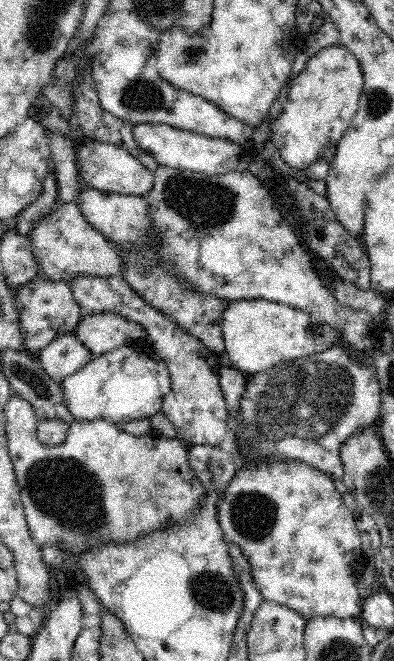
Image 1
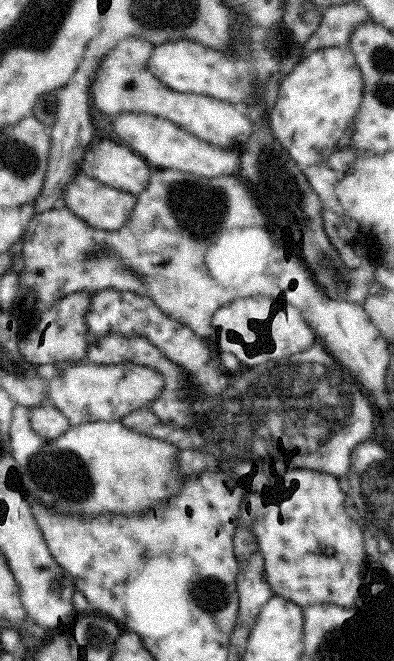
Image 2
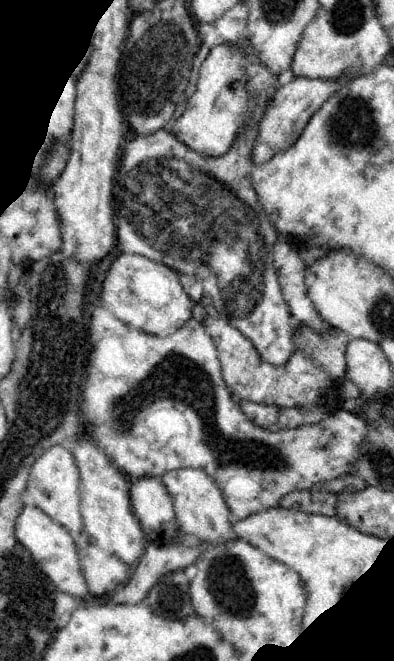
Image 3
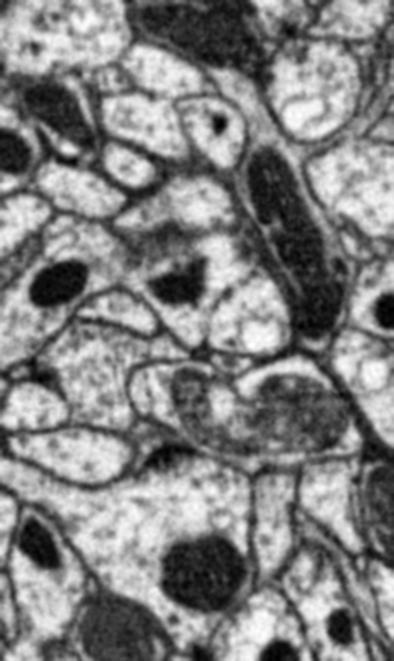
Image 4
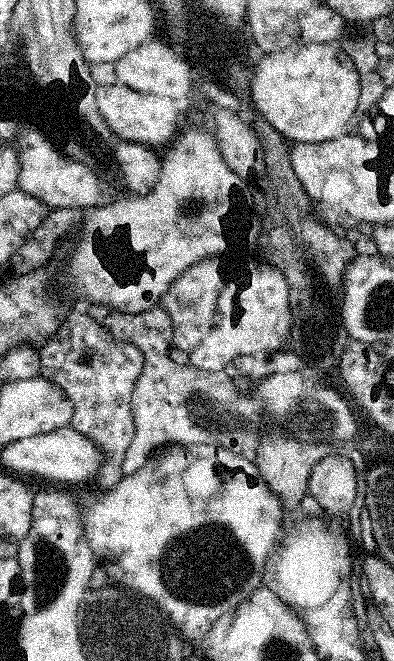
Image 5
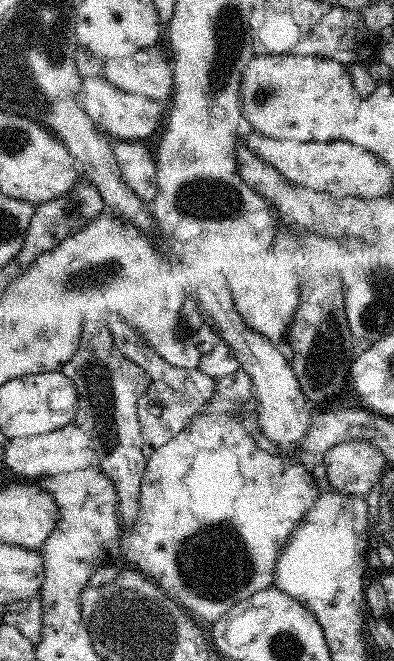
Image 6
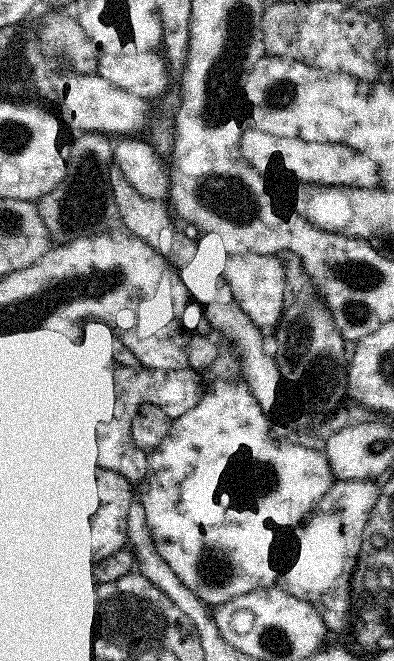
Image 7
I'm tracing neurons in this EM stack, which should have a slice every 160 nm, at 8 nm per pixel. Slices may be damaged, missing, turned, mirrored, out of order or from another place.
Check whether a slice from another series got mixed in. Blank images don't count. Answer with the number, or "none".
none

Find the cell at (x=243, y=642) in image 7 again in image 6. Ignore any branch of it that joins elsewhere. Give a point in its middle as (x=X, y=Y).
(x=295, y=645)

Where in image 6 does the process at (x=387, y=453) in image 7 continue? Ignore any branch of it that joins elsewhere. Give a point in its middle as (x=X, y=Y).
(x=353, y=469)

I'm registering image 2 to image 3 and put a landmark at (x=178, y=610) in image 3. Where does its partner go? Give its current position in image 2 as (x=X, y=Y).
(x=36, y=101)

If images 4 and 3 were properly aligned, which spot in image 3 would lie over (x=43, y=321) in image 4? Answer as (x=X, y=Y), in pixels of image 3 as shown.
(x=311, y=435)

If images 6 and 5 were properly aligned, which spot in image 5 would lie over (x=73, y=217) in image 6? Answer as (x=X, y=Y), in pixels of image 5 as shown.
(x=79, y=216)

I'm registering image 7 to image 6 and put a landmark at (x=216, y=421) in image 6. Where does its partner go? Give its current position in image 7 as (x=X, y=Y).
(x=210, y=422)

